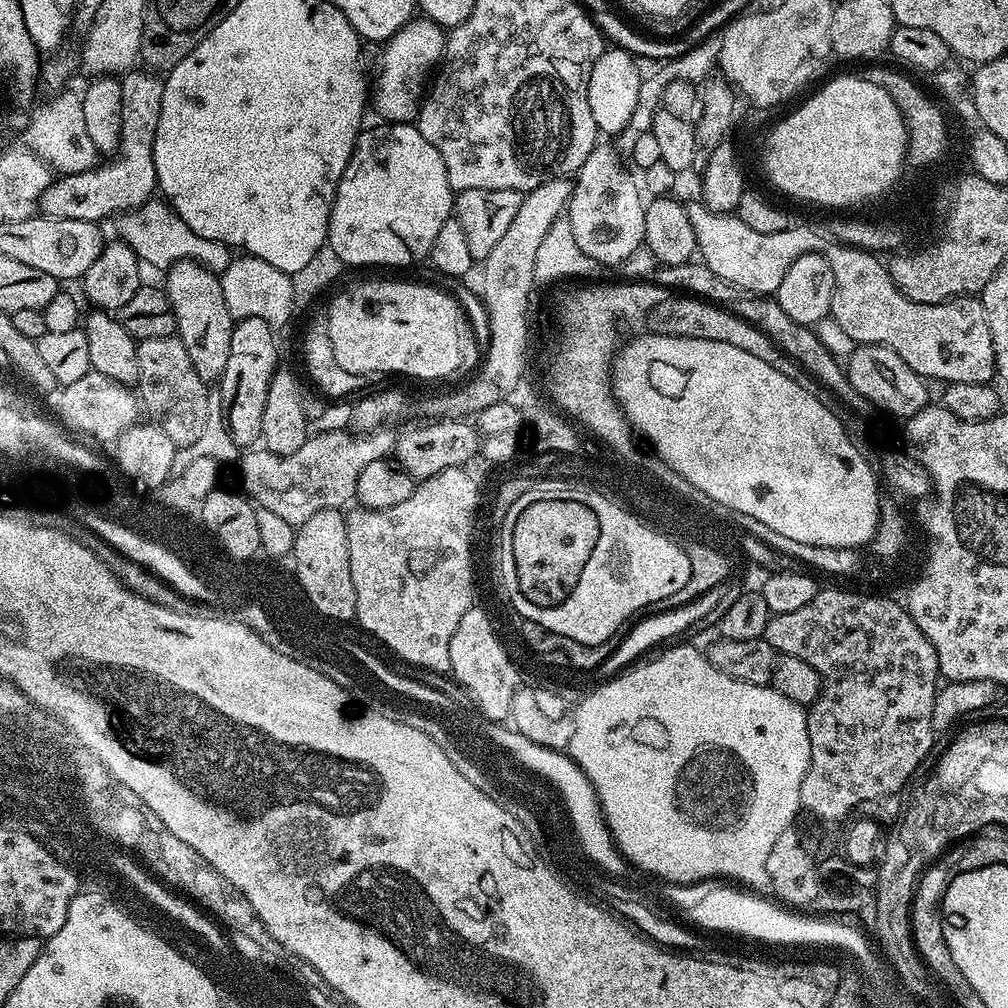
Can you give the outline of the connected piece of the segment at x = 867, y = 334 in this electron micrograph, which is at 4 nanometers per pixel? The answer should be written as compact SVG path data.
M833 243L832 249L827 249L826 255L830 266L834 270L834 278L836 279L836 289L834 290L834 298L832 299L831 319L836 319L836 324L849 336L850 339L856 340L857 345L861 344L881 344L890 350L894 350L894 354L898 354L898 358L902 358L902 362L906 362L906 366L910 366L910 370L914 370L925 381L944 380L945 385L956 383L984 384L991 385L994 377L997 375L996 355L994 354L994 338L990 334L990 318L986 318L986 306L983 299L976 296L958 296L954 300L948 300L942 304L923 304L922 302L914 302L910 298L906 298L906 294L902 294L898 290L898 286L893 282L891 274L888 273L885 261L879 255L861 248L847 247L841 243Z

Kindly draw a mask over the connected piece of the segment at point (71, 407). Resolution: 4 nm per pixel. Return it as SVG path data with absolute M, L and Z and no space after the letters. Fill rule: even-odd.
M90 371L78 382L63 385L60 396L60 414L65 429L85 432L88 436L97 436L100 440L115 441L127 428L131 428L142 416L142 404L137 393L129 385L119 384L106 374Z

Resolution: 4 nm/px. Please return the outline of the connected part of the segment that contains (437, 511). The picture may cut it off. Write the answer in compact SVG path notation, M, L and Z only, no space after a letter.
M467 467L442 470L434 478L419 481L410 498L398 506L378 512L356 506L346 516L358 624L406 663L441 674L451 669L450 638L454 638L462 614L474 607L474 592L469 587L468 526L472 506L482 502L482 494L468 471Z

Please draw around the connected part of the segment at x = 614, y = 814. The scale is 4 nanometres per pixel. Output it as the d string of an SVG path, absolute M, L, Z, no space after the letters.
M682 642L665 647L665 652L654 660L645 659L612 679L597 683L597 688L584 701L581 699L575 705L577 738L570 738L572 752L576 756L573 762L584 771L591 782L600 801L604 821L621 856L641 873L649 872L648 876L652 878L661 876L658 877L661 881L673 884L712 882L715 881L715 876L725 876L724 880L728 882L741 880L740 884L744 886L764 884L764 871L768 869L770 850L774 850L776 836L790 823L790 818L798 814L802 778L806 778L806 770L810 766L808 713L776 688L767 684L736 680L730 674L715 668L701 649L699 652L692 644L680 643Z

